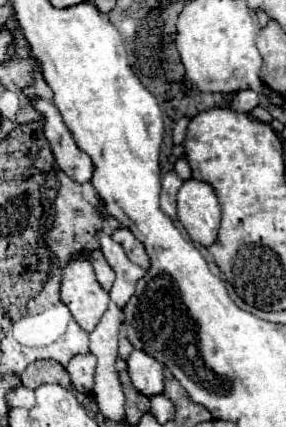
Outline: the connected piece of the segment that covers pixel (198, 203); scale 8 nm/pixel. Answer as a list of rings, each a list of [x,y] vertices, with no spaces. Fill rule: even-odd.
[[[185,180],[177,192],[177,216],[193,242],[211,246],[217,240],[221,222],[215,188],[203,180]]]

